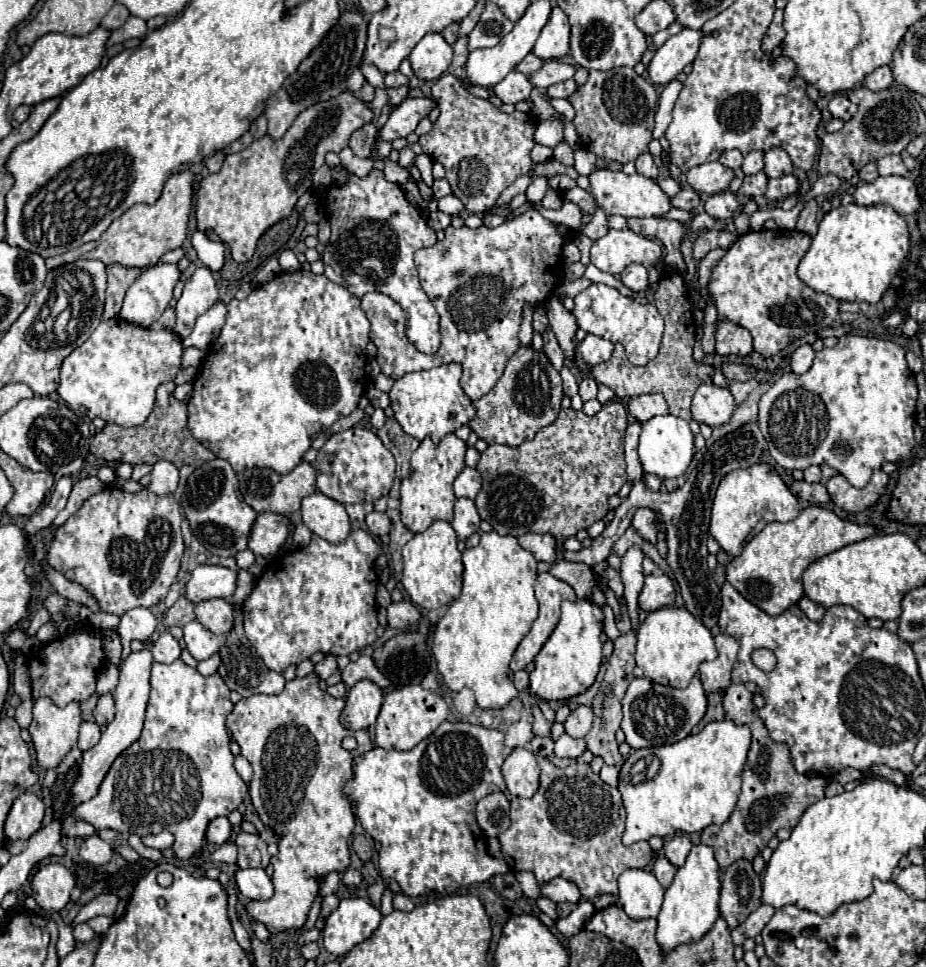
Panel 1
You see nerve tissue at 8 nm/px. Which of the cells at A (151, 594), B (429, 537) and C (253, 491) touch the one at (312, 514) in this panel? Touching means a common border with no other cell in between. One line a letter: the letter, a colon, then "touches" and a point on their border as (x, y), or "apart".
A: apart
B: apart
C: touches (302, 500)

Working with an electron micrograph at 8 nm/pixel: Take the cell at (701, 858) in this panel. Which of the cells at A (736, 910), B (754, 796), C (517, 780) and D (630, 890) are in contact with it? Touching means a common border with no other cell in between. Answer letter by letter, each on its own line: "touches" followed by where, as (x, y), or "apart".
A: touches (719, 894)
B: touches (714, 855)
C: apart
D: touches (662, 903)

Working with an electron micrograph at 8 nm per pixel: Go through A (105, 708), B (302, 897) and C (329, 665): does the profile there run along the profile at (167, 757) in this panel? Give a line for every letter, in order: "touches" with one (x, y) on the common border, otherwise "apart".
A: apart
B: touches (226, 724)
C: apart

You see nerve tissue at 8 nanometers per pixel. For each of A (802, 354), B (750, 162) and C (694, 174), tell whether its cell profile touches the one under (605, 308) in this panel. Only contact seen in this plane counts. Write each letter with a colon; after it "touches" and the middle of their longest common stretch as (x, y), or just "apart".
A: apart
B: apart
C: apart

